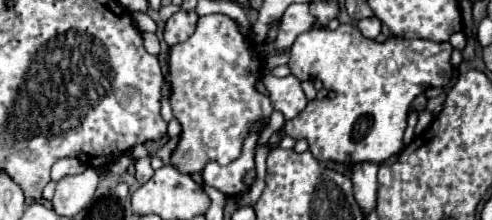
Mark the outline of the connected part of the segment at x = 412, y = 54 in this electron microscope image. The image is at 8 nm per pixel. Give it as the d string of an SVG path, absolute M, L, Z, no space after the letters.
M341 24L337 30L307 30L303 32L291 46L289 70L299 80L321 80L327 90L337 92L337 98L313 100L301 112L301 116L285 122L285 134L299 140L305 138L309 142L309 150L317 162L337 162L355 166L361 162L377 162L383 164L389 156L397 154L403 148L403 132L407 128L407 112L413 98L427 88L447 86L453 74L449 64L451 58L449 42L429 42L429 40L405 40L391 38L383 44L365 38L355 26Z

